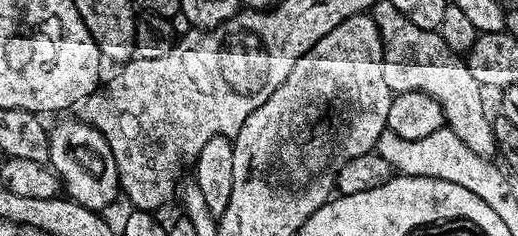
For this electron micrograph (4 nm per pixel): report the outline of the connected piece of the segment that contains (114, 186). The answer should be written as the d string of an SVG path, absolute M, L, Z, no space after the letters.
M79 118L64 120L55 129L49 131L50 154L48 164L60 177L63 191L67 199L76 204L86 206L92 212L103 213L116 199L121 199L120 175L114 162L114 154L110 154L110 146L106 146L106 138L94 126L85 124Z

